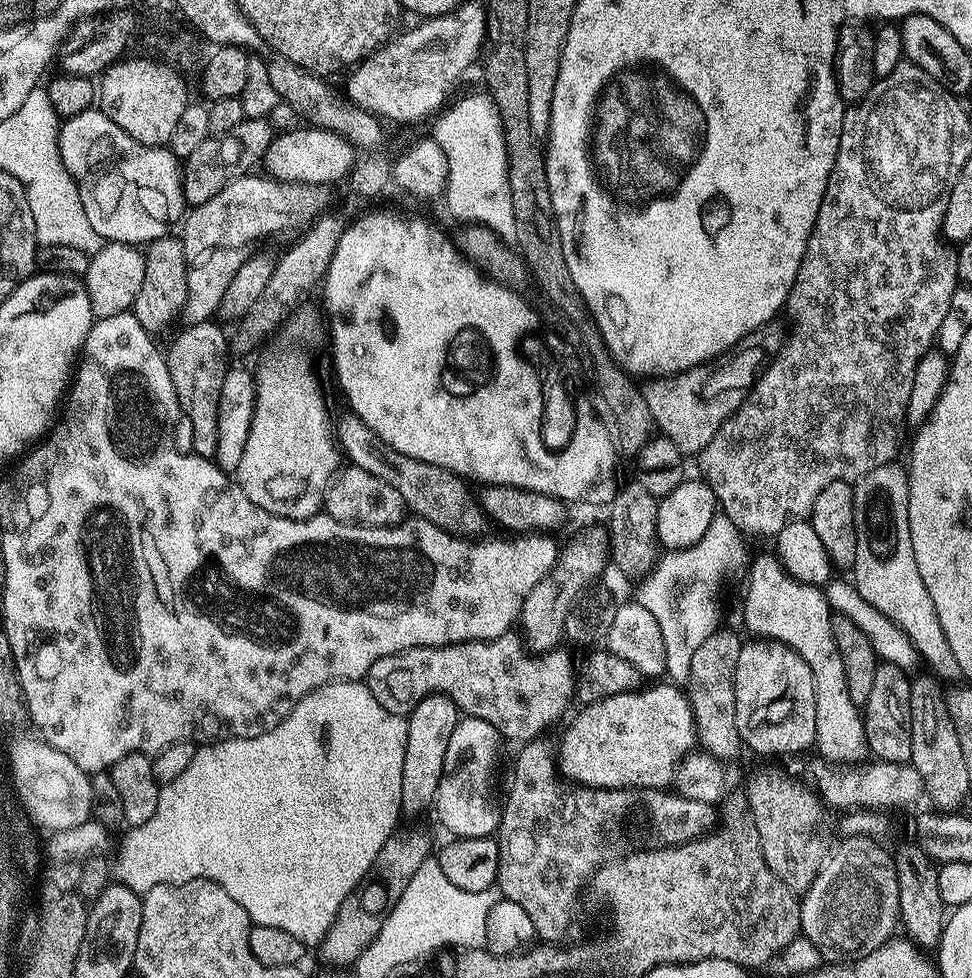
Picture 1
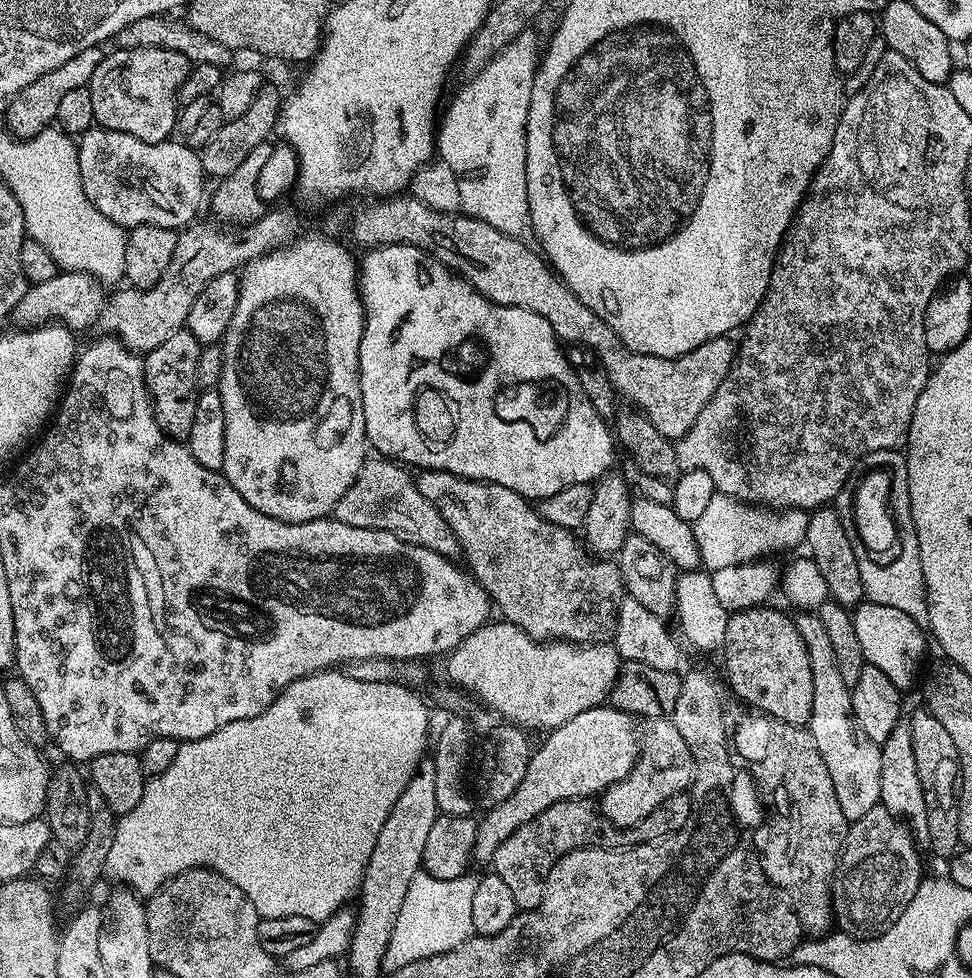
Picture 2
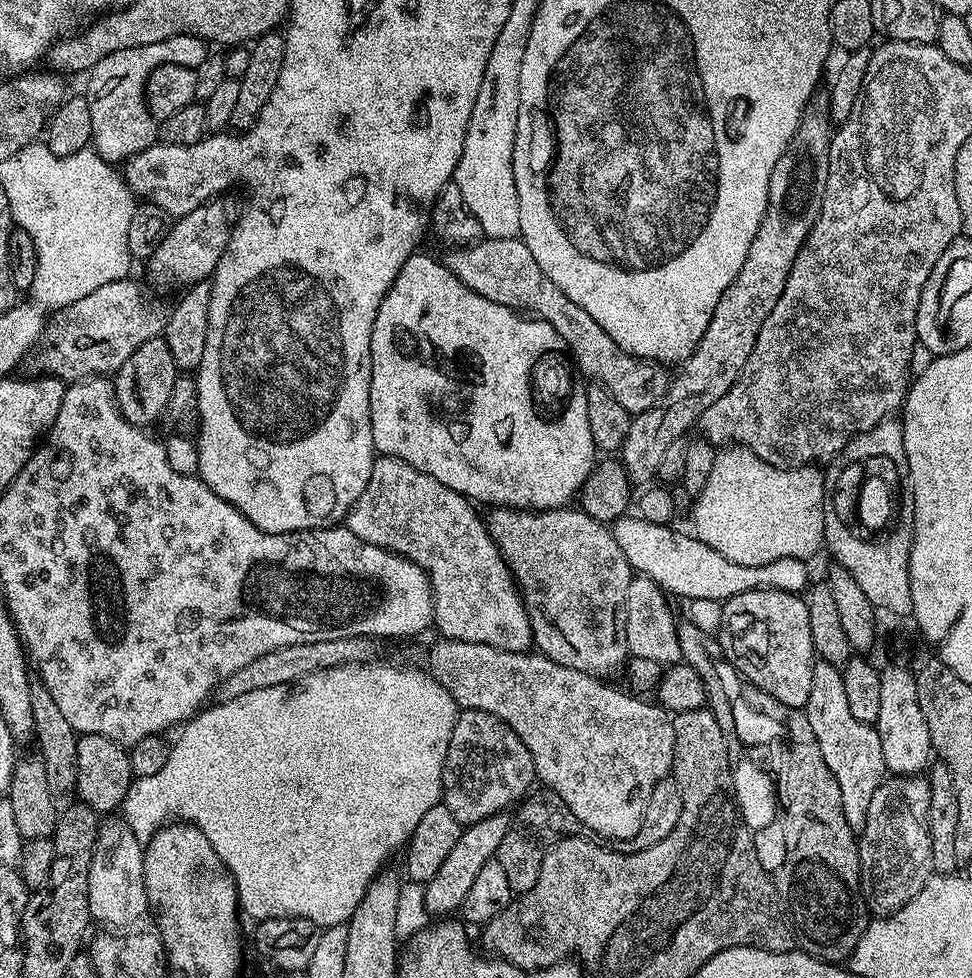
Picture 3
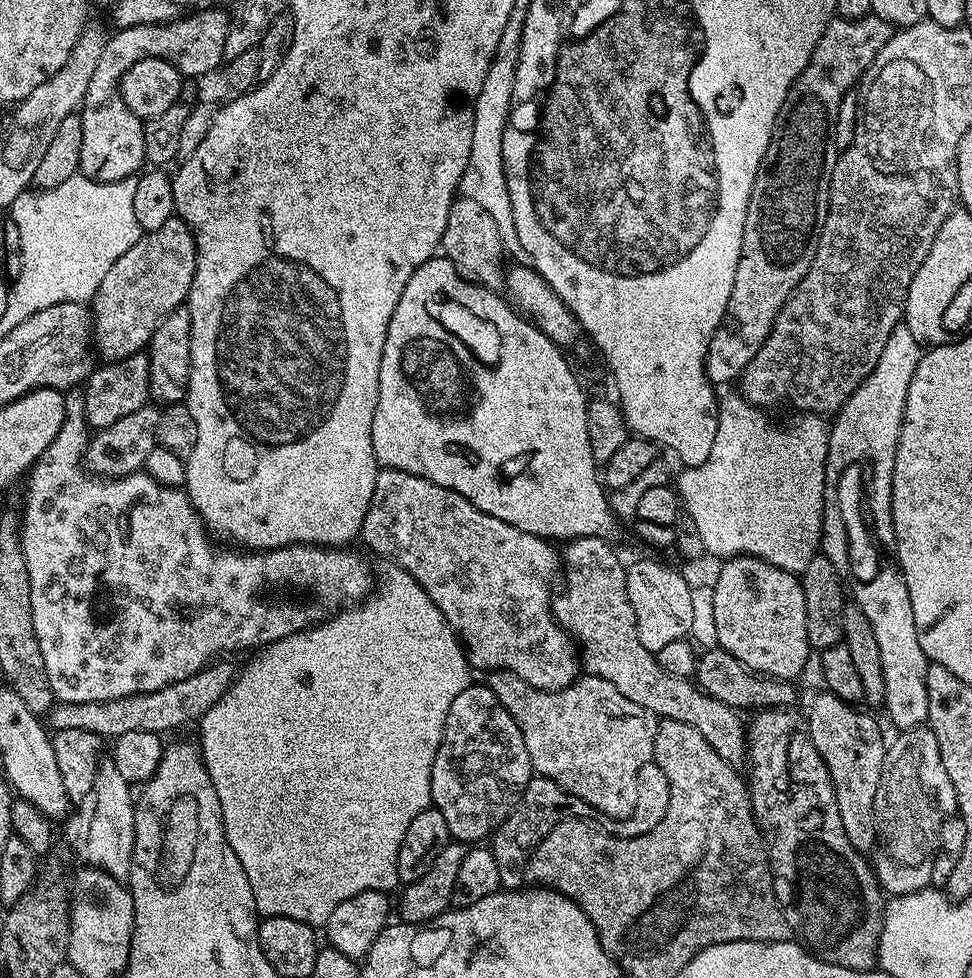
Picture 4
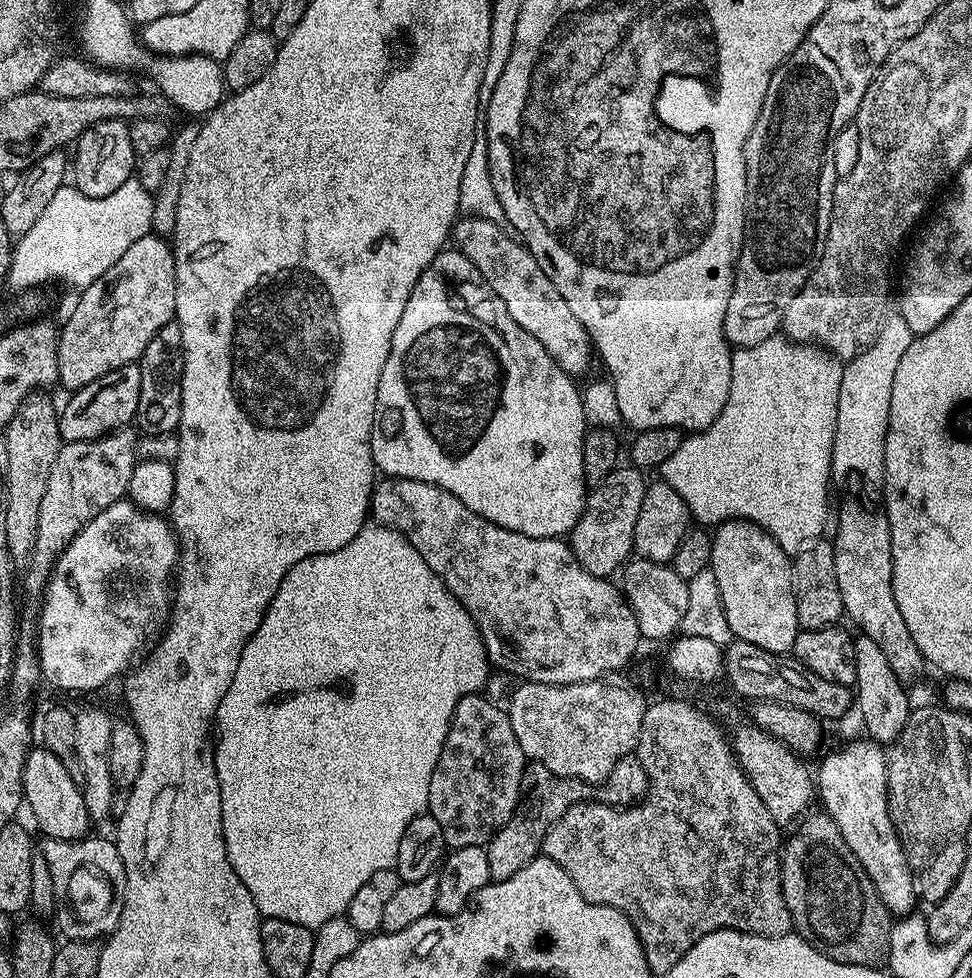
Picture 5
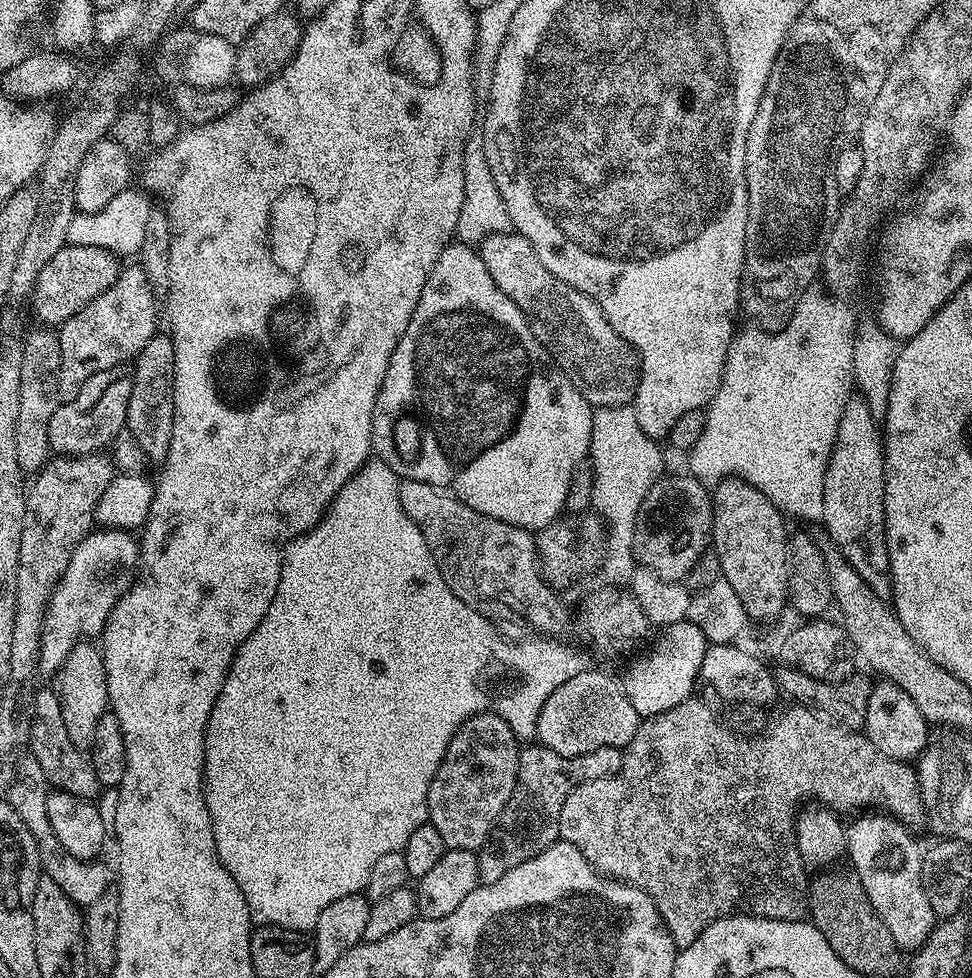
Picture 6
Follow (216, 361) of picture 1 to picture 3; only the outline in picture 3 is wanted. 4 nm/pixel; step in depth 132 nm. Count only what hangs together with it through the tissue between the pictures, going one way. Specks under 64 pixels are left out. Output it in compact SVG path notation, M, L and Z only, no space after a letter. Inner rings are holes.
M163 335L150 338L150 342L142 342L126 362L114 374L116 390L116 407L126 418L126 422L137 426L149 426L163 417L164 408L170 402L170 394L176 385L178 369L170 354L170 346L166 346Z

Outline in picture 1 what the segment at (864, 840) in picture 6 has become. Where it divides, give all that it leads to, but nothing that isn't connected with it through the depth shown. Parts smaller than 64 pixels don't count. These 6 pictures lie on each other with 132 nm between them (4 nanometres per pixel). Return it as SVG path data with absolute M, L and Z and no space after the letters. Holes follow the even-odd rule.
M760 556L752 564L752 569L748 572L748 593L744 596L744 624L752 631L751 635L756 638L767 638L777 640L786 646L793 648L796 653L806 662L806 666L810 666L810 674L814 674L814 698L816 699L816 743L815 751L820 751L825 756L827 763L832 766L856 766L861 762L869 759L868 743L866 742L866 734L864 733L864 717L861 709L850 699L850 690L846 690L846 666L842 666L842 654L838 654L838 646L834 646L834 630L832 629L832 617L834 615L832 607L828 605L828 599L824 597L823 591L817 585L804 584L802 581L792 579L790 573L783 569L782 565L773 556Z

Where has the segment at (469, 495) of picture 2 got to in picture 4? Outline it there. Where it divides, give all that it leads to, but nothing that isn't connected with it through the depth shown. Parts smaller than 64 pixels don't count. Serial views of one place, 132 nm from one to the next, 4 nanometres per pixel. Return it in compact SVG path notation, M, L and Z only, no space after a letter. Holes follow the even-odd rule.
M583 536L567 541L562 548L564 589L561 592L559 589L552 597L552 617L578 645L583 671L589 676L610 682L610 686L614 686L618 694L626 694L630 702L638 702L638 706L660 720L686 722L686 726L694 726L694 730L698 730L698 734L702 734L702 738L710 742L718 758L722 758L727 764L740 766L749 755L749 729L746 727L746 720L740 717L743 715L737 709L731 708L726 702L718 702L718 698L702 691L699 684L691 679L662 670L653 652L642 646L636 629L634 606L630 606L630 598L626 594L626 564L625 561L620 561L619 554L608 543L602 536Z

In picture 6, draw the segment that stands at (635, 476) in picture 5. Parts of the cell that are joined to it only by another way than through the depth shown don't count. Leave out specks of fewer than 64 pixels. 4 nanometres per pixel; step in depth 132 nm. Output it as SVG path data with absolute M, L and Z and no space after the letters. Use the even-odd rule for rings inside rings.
M595 511L561 514L550 526L535 533L536 553L540 555L540 572L544 581L557 590L563 590L567 584L588 576L604 563L606 551L606 524Z

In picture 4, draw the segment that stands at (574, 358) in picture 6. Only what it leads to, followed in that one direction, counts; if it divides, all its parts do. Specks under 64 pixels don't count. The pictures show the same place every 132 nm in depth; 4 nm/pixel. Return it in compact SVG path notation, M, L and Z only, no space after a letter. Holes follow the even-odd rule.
M461 195L452 201L450 218L446 218L446 230L442 234L440 248L463 280L493 290L505 287L506 253L502 234L498 234L493 216L479 202L474 202L474 198Z

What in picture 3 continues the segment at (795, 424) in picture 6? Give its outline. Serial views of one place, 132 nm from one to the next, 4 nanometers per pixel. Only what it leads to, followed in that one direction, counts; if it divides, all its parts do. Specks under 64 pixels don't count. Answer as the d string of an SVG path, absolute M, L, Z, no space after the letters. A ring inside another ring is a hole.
M724 446L719 449L714 458L714 466L710 470L710 478L706 478L706 486L695 493L690 520L696 523L695 539L706 542L706 546L714 546L722 554L731 556L734 562L739 564L765 564L766 562L778 562L778 558L798 558L805 562L811 561L811 556L816 551L821 551L824 543L824 513L826 511L826 476L819 467L805 466L803 468L779 468L770 462L754 455L749 448L739 446Z

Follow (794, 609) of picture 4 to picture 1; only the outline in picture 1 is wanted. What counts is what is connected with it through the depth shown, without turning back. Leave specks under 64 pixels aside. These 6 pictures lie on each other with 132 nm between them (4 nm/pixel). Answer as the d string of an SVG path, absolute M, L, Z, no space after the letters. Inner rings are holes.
M752 638L741 643L738 654L738 666L734 670L734 698L736 699L736 721L738 722L738 734L743 747L760 756L788 756L791 752L804 752L811 749L816 743L816 699L814 698L814 674L810 674L810 666L790 646L786 646L777 640L767 638Z

